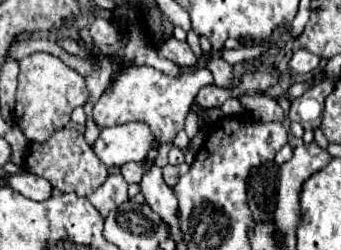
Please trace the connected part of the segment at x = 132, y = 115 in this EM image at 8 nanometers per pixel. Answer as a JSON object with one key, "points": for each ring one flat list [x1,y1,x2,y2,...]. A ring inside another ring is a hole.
{"points":[[123,67,115,73,109,83,109,89,99,97,93,107,93,119,99,127,123,125,129,121,143,121,151,127,155,141,171,141,183,127,185,117,191,109,191,103,203,85,211,85,211,73,207,67,181,73,177,77,165,75,153,67]]}

